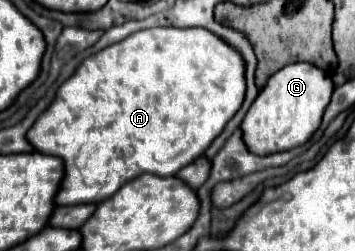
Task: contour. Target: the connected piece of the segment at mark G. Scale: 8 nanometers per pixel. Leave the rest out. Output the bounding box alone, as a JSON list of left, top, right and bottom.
[242,62,334,154]

